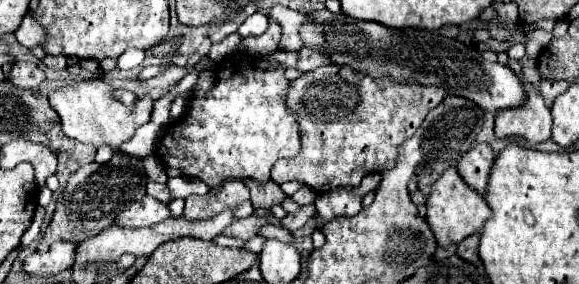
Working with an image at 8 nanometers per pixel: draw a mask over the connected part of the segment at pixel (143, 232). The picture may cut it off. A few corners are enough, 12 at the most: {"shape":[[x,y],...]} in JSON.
{"shape":[[233,211],[213,219],[129,229],[111,225],[77,245],[75,263],[99,267],[125,253],[149,257],[161,243],[215,239]]}

